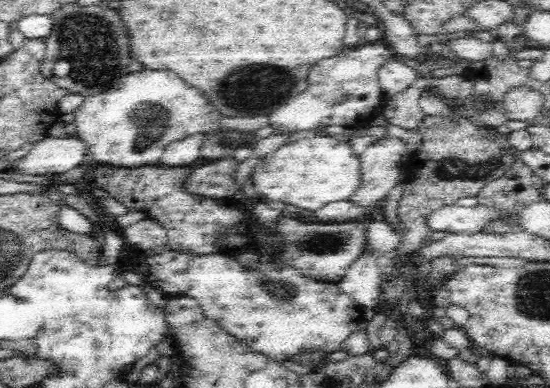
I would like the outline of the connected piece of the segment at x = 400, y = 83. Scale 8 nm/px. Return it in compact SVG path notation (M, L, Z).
M394 56L385 61L378 71L378 77L383 95L390 98L408 89L418 78L418 71L404 64L402 58Z

